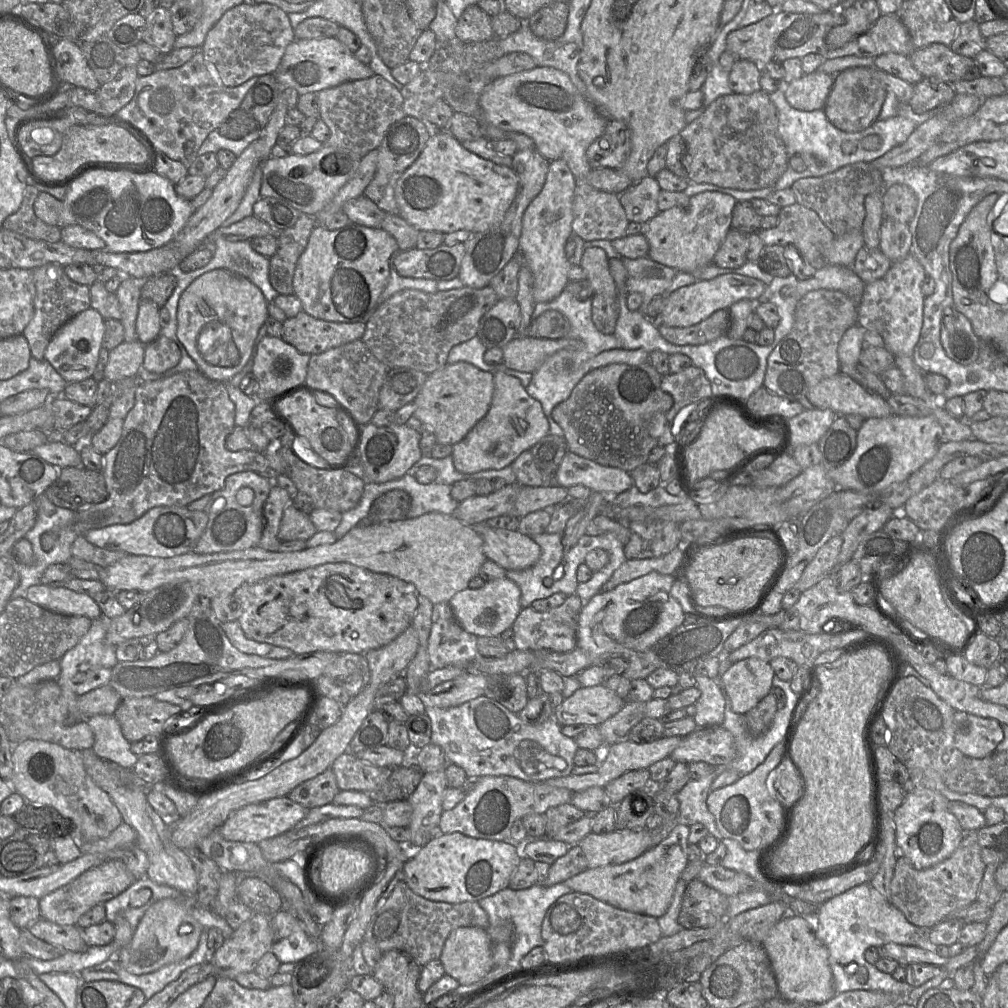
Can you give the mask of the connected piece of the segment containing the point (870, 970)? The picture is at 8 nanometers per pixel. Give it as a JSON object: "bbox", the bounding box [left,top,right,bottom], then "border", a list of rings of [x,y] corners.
{"bbox":[803,883,953,1005],"border":[[[863,883],[861,885],[855,886],[853,888],[843,892],[842,894],[839,894],[839,895],[825,901],[820,906],[817,906],[817,908],[816,908],[816,917],[813,917],[813,916],[803,916],[803,917],[809,923],[811,923],[811,929],[812,929],[813,933],[815,934],[816,938],[828,949],[829,964],[830,964],[830,967],[831,967],[832,975],[833,975],[834,988],[835,988],[836,994],[840,994],[840,993],[843,993],[843,992],[846,992],[846,991],[856,991],[856,990],[881,991],[881,992],[890,993],[890,994],[898,994],[899,996],[908,996],[909,995],[909,1001],[911,1003],[904,1003],[904,1004],[915,1004],[916,1005],[916,1002],[918,1001],[918,999],[928,989],[938,987],[940,985],[940,983],[948,977],[953,978],[953,973],[950,973],[949,971],[947,971],[945,969],[941,969],[934,975],[933,978],[931,978],[930,980],[928,980],[924,984],[922,984],[918,987],[912,987],[911,985],[909,985],[905,981],[895,980],[892,977],[892,974],[887,974],[887,973],[883,973],[883,972],[879,971],[876,968],[875,965],[872,965],[872,964],[868,963],[865,960],[864,953],[868,948],[870,948],[870,947],[881,947],[881,946],[883,946],[885,944],[888,944],[888,943],[896,943],[896,944],[907,945],[907,946],[916,946],[916,947],[920,947],[920,948],[929,950],[929,951],[932,951],[932,952],[936,952],[936,945],[929,940],[929,930],[931,928],[920,928],[920,927],[917,927],[917,926],[911,924],[906,919],[906,917],[904,916],[902,911],[900,911],[895,906],[893,906],[884,896],[882,896],[876,889],[874,889],[870,883]]]}

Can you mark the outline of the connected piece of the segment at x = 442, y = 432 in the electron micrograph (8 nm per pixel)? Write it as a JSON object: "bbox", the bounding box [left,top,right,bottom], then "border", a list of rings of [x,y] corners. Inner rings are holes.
{"bbox":[413,362,493,445],"border":[[[468,362],[446,364],[428,375],[413,401],[416,406],[414,416],[434,433],[438,443],[454,445],[487,414],[493,393],[493,373],[483,371]]]}

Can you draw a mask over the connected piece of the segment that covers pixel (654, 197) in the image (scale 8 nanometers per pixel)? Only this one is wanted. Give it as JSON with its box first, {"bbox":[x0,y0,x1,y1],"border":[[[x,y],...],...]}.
{"bbox":[619,175,662,223],"border":[[[650,175],[633,183],[619,194],[619,200],[630,222],[646,223],[655,217],[660,209],[658,197],[662,191],[657,180]]]}

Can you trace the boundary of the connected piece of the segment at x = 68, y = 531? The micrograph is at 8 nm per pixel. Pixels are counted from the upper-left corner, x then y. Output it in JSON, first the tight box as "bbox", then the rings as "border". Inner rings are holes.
{"bbox":[25,494,79,564],"border":[[[44,494],[35,498],[34,503],[37,519],[25,539],[32,545],[35,563],[68,564],[72,544],[79,536],[73,529],[76,512],[53,505]]]}

